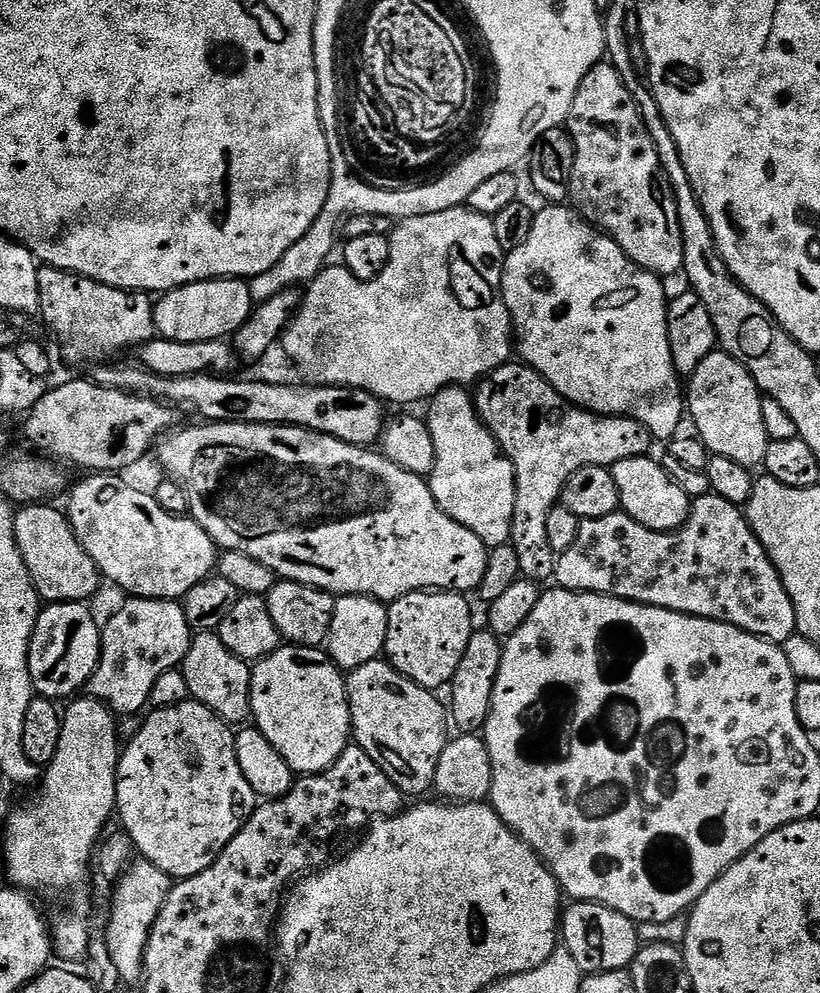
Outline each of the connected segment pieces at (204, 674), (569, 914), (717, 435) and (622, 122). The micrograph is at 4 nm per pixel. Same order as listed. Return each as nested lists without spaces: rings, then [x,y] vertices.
[[[204,630],[193,639],[182,665],[189,697],[216,713],[225,724],[240,726],[252,710],[252,668],[249,661],[236,656],[212,630]]]
[[[593,900],[572,902],[569,905],[569,908],[567,905],[562,912],[562,944],[574,958],[574,962],[578,962],[581,973],[622,972],[631,969],[632,959],[635,958],[636,951],[642,947],[636,921],[626,918],[610,906],[595,904]]]
[[[717,350],[702,358],[686,384],[686,412],[696,423],[695,435],[711,455],[730,458],[730,462],[749,470],[755,469],[755,464],[763,465],[770,437],[766,422],[762,422],[762,393],[733,356]]]
[[[598,63],[588,71],[570,106],[566,131],[572,137],[572,145],[576,151],[568,191],[570,204],[589,224],[611,236],[613,242],[639,268],[661,278],[669,278],[675,272],[679,273],[684,266],[684,239],[682,226],[678,226],[678,206],[658,162],[658,150],[654,150],[654,142],[642,122],[640,107],[634,102],[630,90],[626,90],[616,64],[608,63]]]

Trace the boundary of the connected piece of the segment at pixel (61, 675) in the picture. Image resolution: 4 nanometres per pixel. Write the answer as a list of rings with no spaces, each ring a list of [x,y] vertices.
[[[84,602],[49,603],[41,607],[28,651],[28,669],[37,697],[44,697],[53,702],[61,702],[60,700],[64,699],[67,701],[75,697],[79,693],[76,691],[83,689],[91,680],[96,663],[100,661],[102,628],[99,623],[96,625],[88,607]]]

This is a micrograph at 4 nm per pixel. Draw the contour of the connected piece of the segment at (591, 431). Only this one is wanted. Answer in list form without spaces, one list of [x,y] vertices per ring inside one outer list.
[[[509,362],[489,372],[475,385],[474,401],[480,420],[514,466],[516,497],[510,543],[518,554],[520,576],[551,581],[556,575],[558,553],[550,546],[546,518],[559,501],[566,478],[582,466],[611,469],[626,458],[649,455],[652,435],[642,422],[628,416],[602,416],[569,404],[546,377],[523,362]]]

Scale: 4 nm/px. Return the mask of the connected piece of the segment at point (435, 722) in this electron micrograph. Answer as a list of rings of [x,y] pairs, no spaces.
[[[387,659],[366,662],[346,676],[355,743],[398,786],[405,797],[420,798],[436,782],[438,758],[450,739],[450,716],[435,691],[407,680]]]

